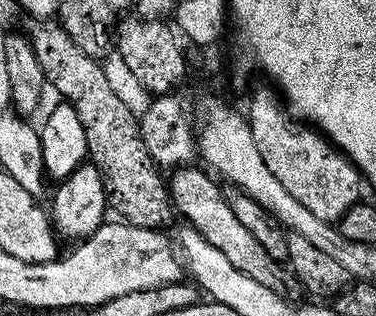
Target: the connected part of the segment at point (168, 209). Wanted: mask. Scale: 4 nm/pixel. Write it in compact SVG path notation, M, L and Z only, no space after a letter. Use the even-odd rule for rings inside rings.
M24 17L19 30L28 36L34 49L34 57L38 57L38 63L42 65L44 77L49 88L52 87L60 94L61 100L72 104L76 110L78 121L82 121L82 129L86 129L86 145L88 146L88 159L95 163L97 169L104 178L104 193L109 208L117 211L119 218L125 223L150 229L151 231L163 228L163 223L168 223L174 216L172 197L169 188L166 186L166 179L162 176L161 168L150 157L150 149L146 149L146 141L140 132L140 121L137 112L128 108L128 103L112 88L106 72L100 68L97 60L91 59L74 41L66 29L60 26L59 22L52 19L33 19Z

